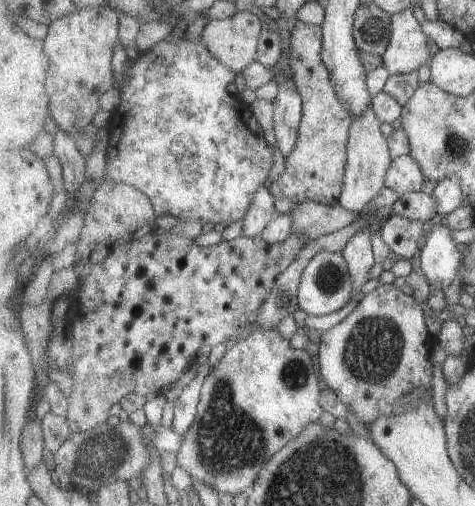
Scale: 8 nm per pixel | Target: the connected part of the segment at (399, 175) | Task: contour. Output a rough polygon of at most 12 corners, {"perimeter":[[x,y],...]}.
{"perimeter":[[393,160],[386,187],[401,196],[421,190],[425,180],[419,160]]}

